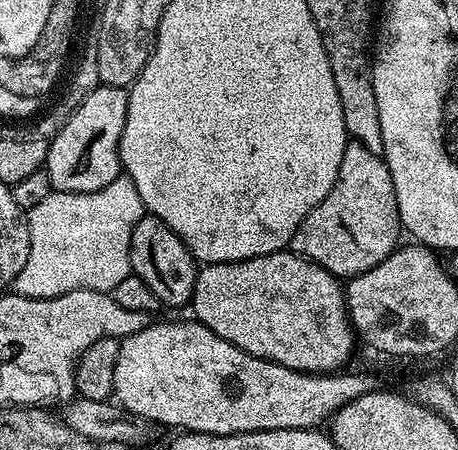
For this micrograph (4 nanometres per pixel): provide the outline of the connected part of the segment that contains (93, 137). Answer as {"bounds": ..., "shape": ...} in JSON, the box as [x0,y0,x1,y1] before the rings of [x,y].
{"bounds":[43,85,129,193],"shape":[[[99,85],[71,113],[71,117],[59,129],[59,133],[49,140],[49,152],[45,158],[43,170],[51,177],[54,191],[70,191],[71,193],[91,193],[111,185],[115,177],[123,173],[121,165],[121,138],[123,125],[127,121],[127,105],[129,93],[123,87],[106,87]]]}

